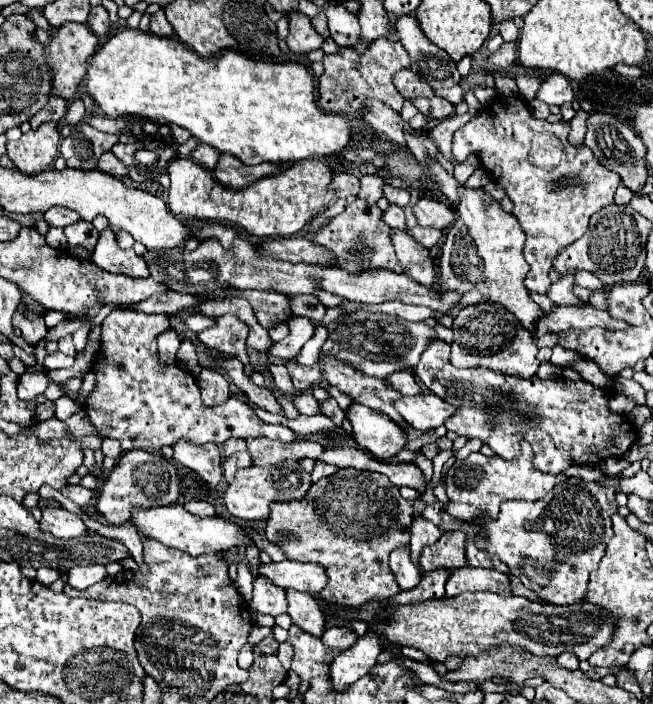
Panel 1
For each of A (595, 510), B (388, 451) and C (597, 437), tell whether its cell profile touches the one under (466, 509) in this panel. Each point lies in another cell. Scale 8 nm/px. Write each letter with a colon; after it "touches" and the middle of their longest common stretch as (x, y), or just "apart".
A: touches (512, 500)
B: apart
C: touches (533, 457)

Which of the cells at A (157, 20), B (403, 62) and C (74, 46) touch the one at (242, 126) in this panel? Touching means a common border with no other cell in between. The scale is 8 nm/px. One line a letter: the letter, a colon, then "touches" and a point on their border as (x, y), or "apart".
A: touches (161, 36)
B: touches (323, 109)
C: touches (86, 60)

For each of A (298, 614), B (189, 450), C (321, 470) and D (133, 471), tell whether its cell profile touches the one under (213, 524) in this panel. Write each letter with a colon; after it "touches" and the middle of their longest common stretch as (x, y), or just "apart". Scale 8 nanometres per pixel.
A: apart
B: apart
C: apart
D: touches (149, 507)

